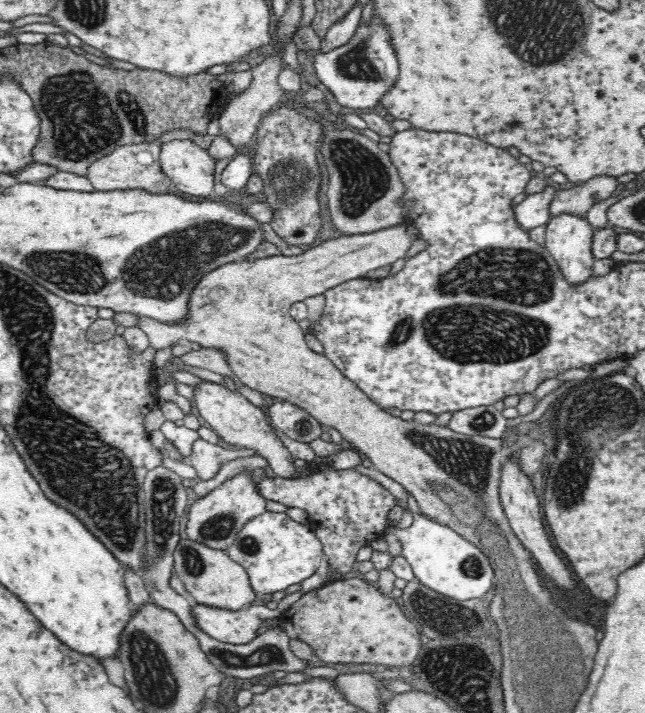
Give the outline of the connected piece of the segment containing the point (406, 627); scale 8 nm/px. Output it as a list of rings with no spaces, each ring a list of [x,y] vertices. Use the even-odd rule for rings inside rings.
[[[358,578],[326,583],[306,592],[281,614],[279,622],[290,639],[312,645],[314,654],[330,663],[371,662],[392,665],[397,670],[414,662],[423,641],[398,599],[384,595],[378,585]]]

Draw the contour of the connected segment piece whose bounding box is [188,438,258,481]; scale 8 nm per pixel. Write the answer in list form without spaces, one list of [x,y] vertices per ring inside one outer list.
[[[198,438],[192,444],[192,454],[190,454],[188,460],[191,462],[189,465],[198,473],[198,479],[209,481],[216,476],[224,463],[228,463],[239,457],[254,456],[258,455],[256,455],[254,450],[248,450],[248,448],[242,448],[239,452],[229,452],[228,450],[214,446],[212,442],[208,442],[204,438]]]

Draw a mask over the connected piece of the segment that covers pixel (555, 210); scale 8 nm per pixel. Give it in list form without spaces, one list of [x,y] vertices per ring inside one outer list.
[[[601,174],[590,177],[589,181],[576,184],[571,189],[560,190],[558,196],[550,204],[550,212],[552,216],[569,214],[578,218],[586,218],[588,210],[594,204],[600,204],[612,198],[618,184],[617,176]]]

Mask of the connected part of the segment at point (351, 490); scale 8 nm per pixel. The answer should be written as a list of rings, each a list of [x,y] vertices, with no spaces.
[[[326,466],[324,470],[317,470],[314,474],[298,480],[264,478],[260,482],[255,482],[255,490],[265,502],[268,500],[280,502],[288,508],[300,508],[308,513],[308,522],[316,524],[315,535],[323,544],[324,560],[330,565],[330,571],[341,572],[341,577],[354,568],[358,550],[380,538],[390,524],[388,514],[397,503],[395,496],[376,480],[368,478],[354,469],[334,471],[332,466]]]

